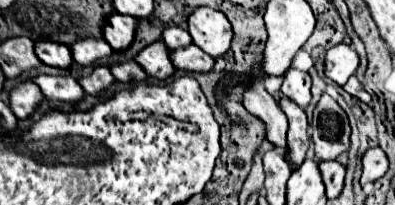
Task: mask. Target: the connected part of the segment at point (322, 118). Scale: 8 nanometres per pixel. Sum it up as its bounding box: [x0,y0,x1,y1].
[311,94,351,160]

